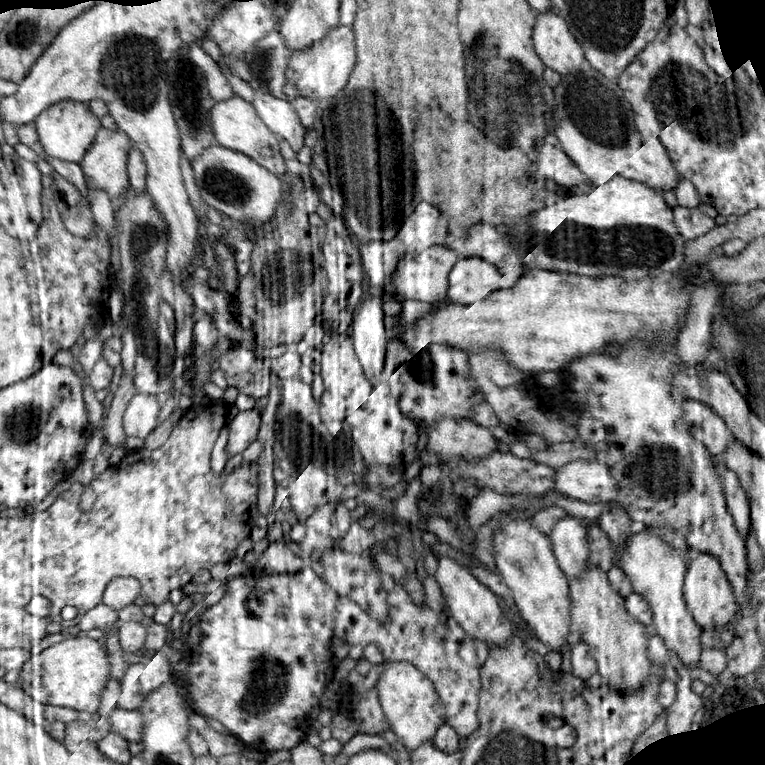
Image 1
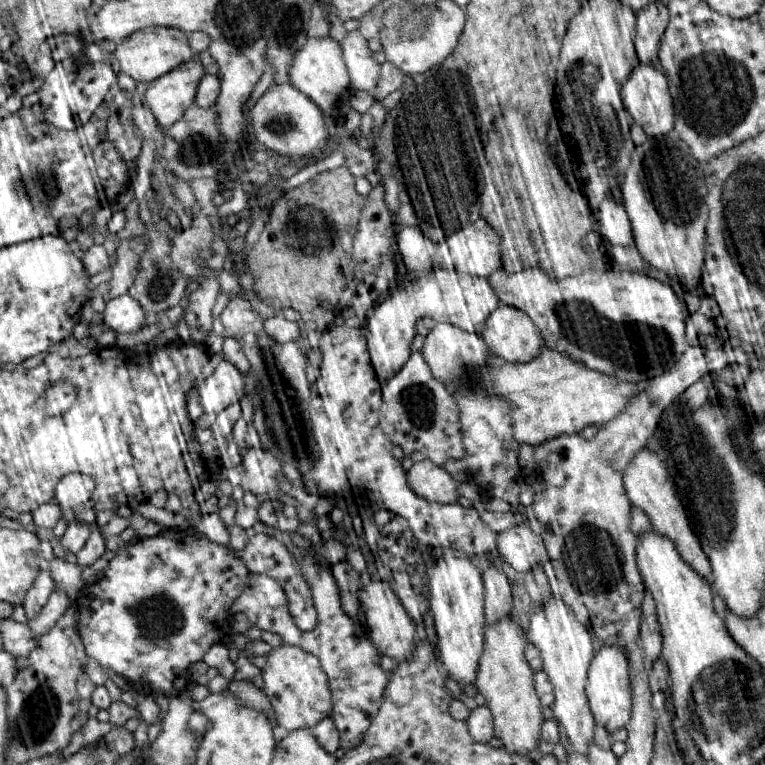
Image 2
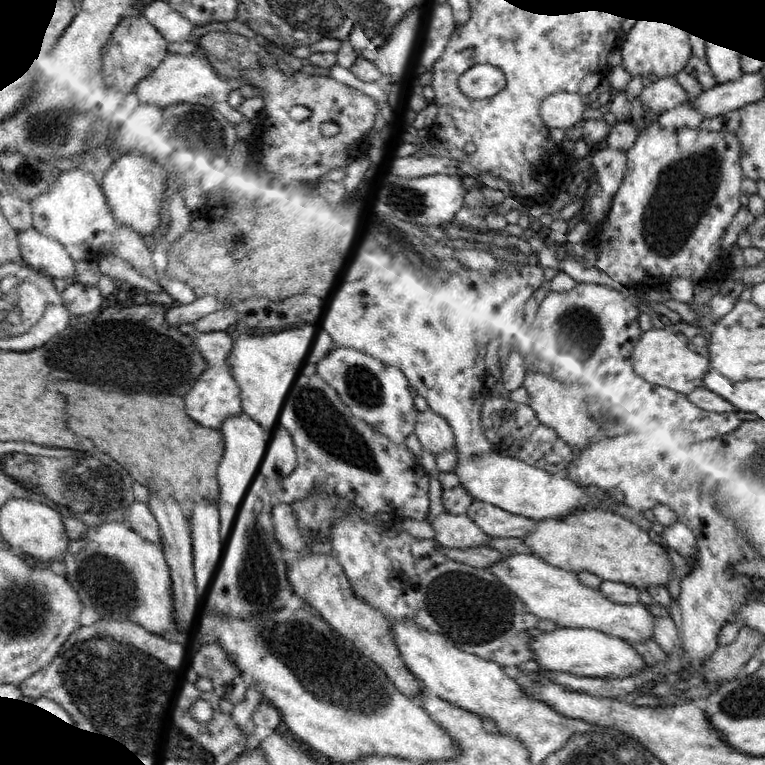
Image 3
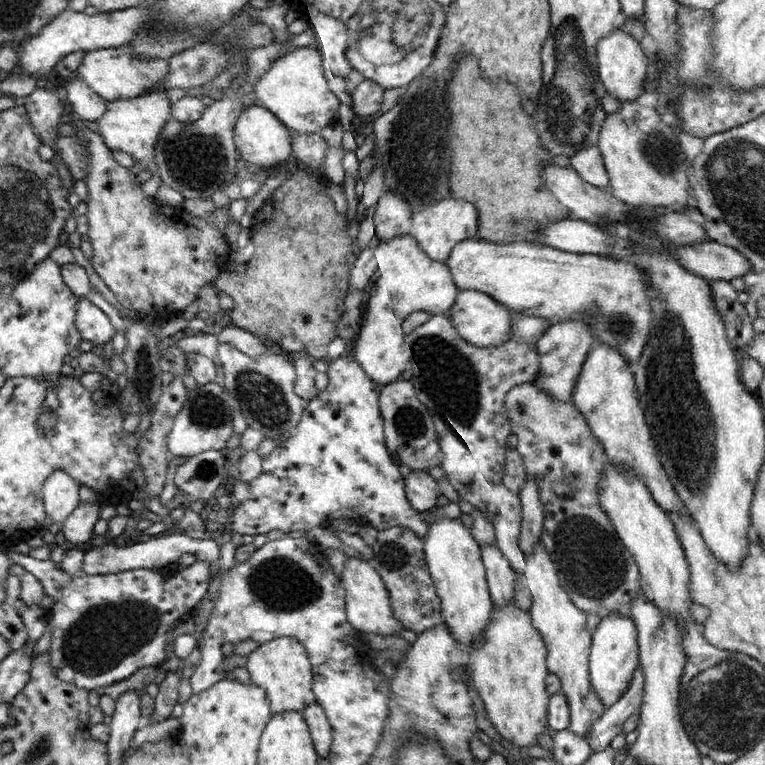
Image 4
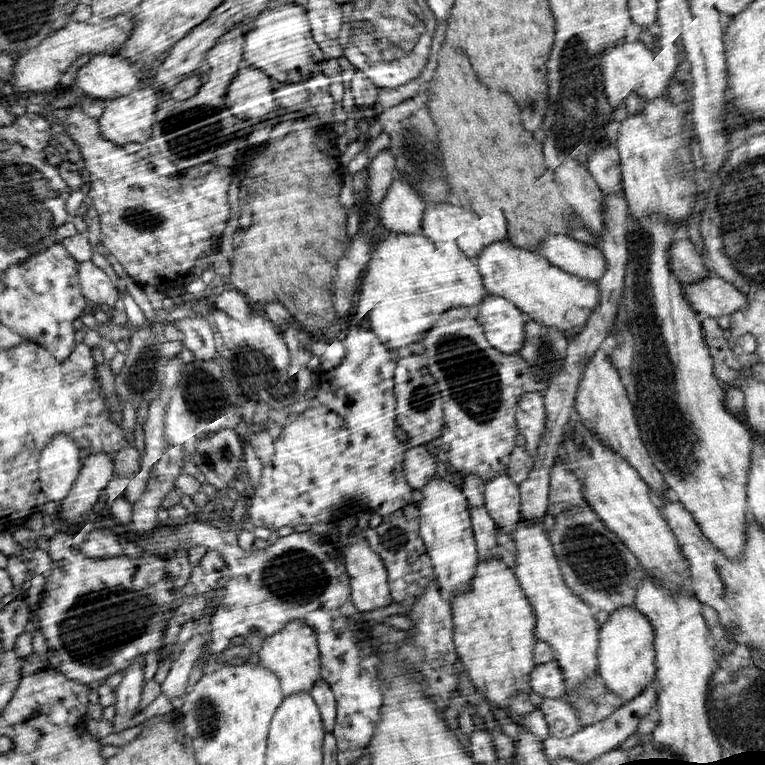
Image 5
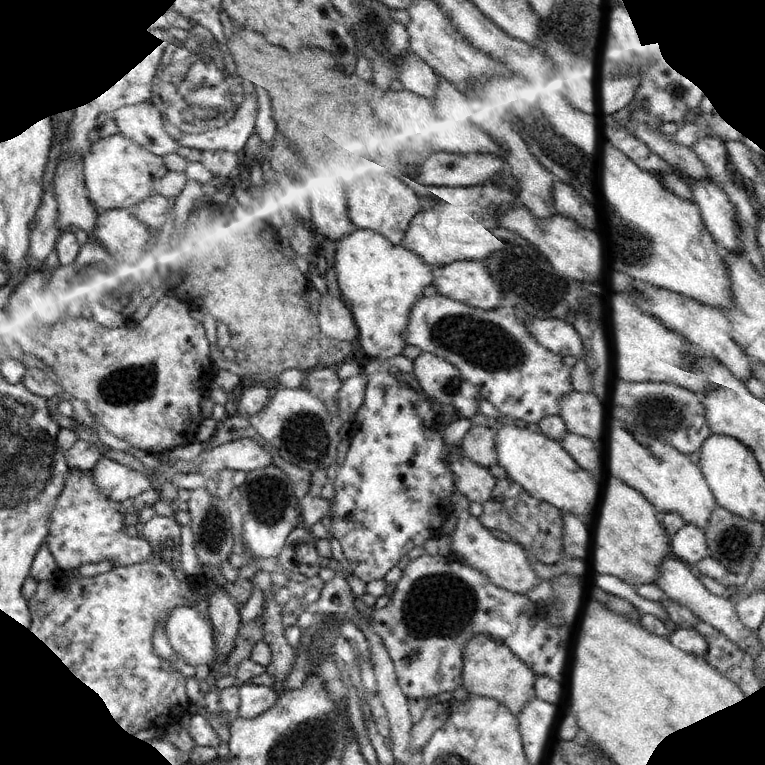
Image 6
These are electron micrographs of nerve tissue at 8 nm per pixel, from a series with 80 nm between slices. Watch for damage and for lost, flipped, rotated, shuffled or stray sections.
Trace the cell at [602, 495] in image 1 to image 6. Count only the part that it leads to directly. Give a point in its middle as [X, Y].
[586, 416]

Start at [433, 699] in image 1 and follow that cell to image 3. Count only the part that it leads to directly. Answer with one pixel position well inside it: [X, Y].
[662, 356]

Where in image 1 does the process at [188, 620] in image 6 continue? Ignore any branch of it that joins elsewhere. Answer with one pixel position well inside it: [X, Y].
[121, 591]

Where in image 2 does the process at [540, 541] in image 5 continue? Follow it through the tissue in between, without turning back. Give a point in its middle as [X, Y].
[567, 652]

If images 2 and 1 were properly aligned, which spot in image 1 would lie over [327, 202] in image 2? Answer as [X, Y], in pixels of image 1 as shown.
[290, 242]

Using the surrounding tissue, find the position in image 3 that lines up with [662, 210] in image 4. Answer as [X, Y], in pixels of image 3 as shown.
[167, 598]

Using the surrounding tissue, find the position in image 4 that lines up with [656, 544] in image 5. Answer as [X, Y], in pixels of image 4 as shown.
[652, 542]

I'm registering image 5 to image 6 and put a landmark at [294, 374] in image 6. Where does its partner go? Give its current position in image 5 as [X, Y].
[276, 308]

